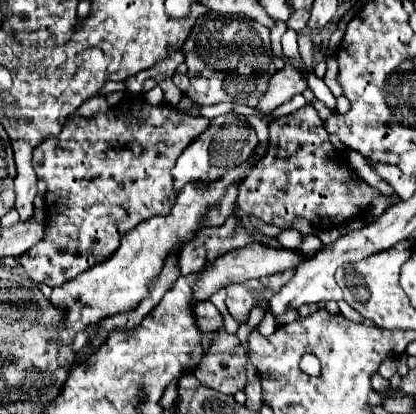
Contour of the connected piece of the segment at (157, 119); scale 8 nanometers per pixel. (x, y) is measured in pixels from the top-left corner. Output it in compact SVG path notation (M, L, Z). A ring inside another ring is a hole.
M128 98L108 112L92 116L90 120L72 114L58 136L48 136L34 148L32 164L38 180L46 184L46 232L36 246L20 256L20 264L24 266L26 274L36 284L44 282L52 288L58 288L100 260L112 256L112 252L118 248L120 236L130 232L136 224L140 224L140 220L148 220L158 214L166 216L178 196L170 170L176 164L180 152L209 124L207 118L178 112L170 104L152 106L142 98Z

